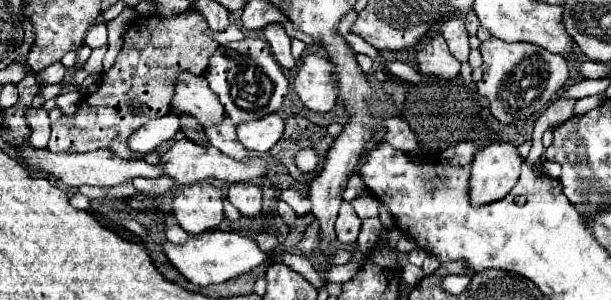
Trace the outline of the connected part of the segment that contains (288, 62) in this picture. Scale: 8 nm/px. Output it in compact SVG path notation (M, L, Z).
M266 25L266 29L262 29L262 33L264 33L266 41L270 43L270 47L276 55L276 61L286 69L294 69L296 61L290 53L290 37L282 29L282 25Z

